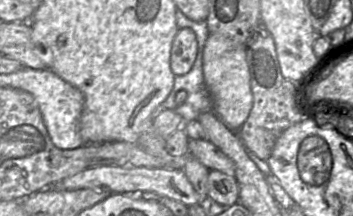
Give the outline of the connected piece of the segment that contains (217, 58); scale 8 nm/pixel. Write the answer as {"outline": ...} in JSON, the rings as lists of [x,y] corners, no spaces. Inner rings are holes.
{"outline":[[[209,34],[203,48],[203,76],[213,101],[213,110],[232,131],[239,131],[253,106],[245,46],[219,34]]]}

